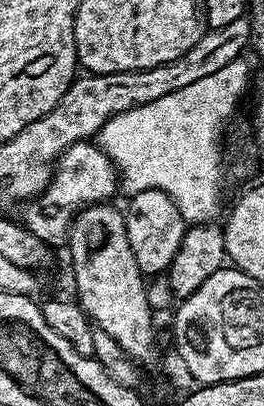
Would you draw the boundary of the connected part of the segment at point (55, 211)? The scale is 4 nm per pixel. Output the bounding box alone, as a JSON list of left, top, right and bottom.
[23,140,119,247]

